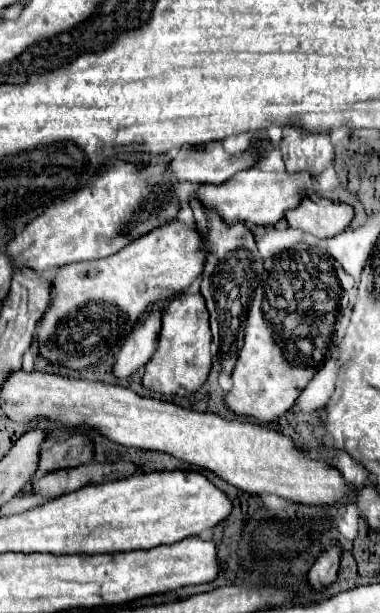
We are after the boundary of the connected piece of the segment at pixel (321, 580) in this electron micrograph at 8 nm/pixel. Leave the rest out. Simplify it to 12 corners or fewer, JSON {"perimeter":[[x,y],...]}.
{"perimeter":[[330,545],[312,569],[308,583],[322,591],[336,581],[340,547]]}

